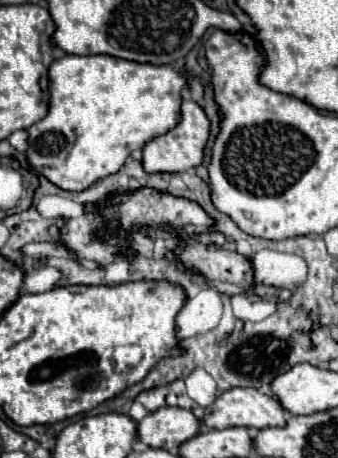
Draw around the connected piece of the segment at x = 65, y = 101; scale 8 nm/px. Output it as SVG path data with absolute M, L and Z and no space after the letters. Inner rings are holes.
M65 55L49 67L49 113L29 127L27 159L57 187L85 191L95 181L117 173L135 149L179 125L179 103L187 87L187 73L173 65L155 67L153 63L131 63L111 55Z

